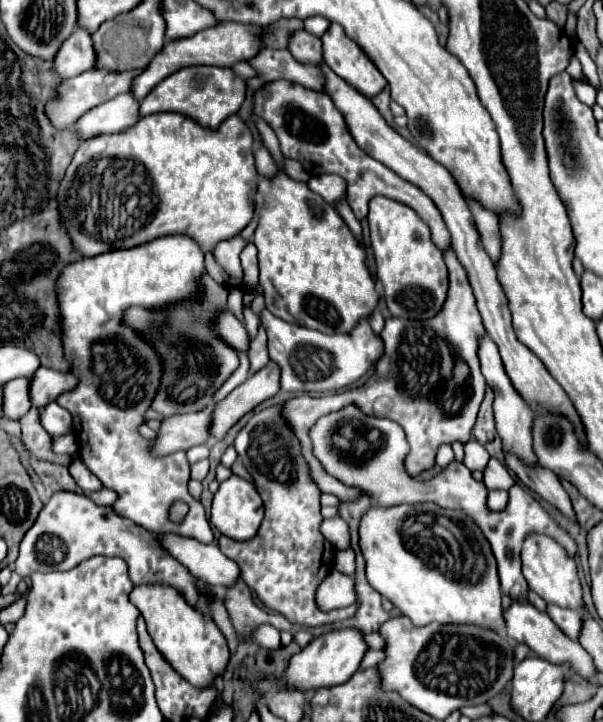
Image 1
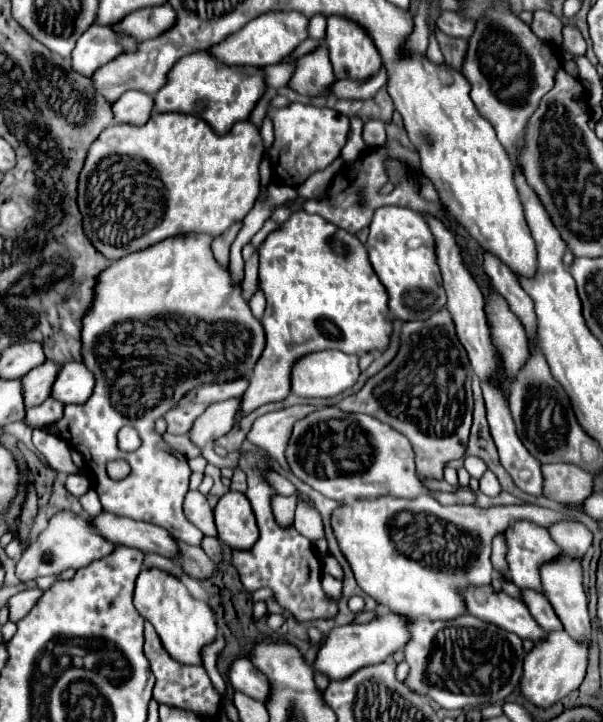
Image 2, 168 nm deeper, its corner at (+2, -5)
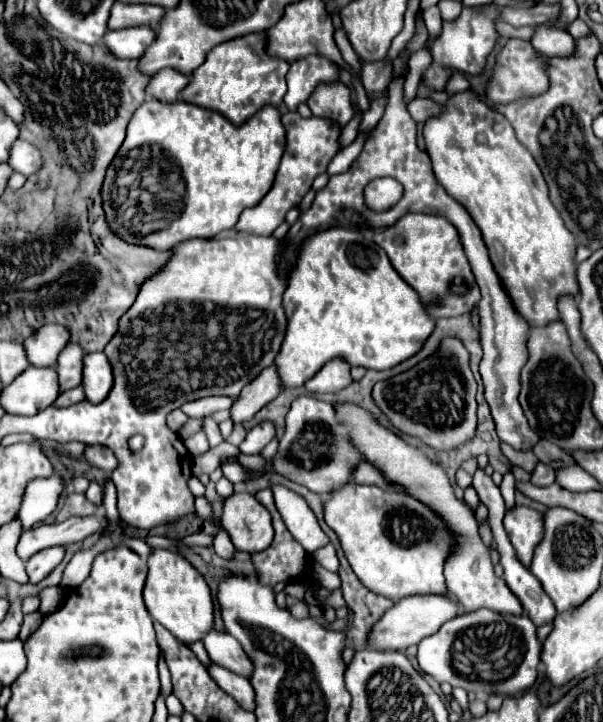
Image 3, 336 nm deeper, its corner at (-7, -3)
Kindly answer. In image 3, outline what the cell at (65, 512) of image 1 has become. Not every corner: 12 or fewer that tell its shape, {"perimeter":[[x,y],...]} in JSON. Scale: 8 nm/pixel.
{"perimeter":[[65,546],[25,562],[29,582],[41,582],[63,560]]}

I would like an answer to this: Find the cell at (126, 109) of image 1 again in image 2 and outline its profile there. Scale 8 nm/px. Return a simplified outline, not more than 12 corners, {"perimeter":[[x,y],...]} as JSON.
{"perimeter":[[138,90],[112,104],[114,122],[142,126],[154,106],[152,96]]}

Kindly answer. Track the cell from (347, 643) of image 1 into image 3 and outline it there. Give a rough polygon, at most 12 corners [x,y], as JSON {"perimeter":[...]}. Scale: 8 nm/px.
{"perimeter":[[449,594],[407,596],[375,624],[369,646],[419,644],[459,614]]}

